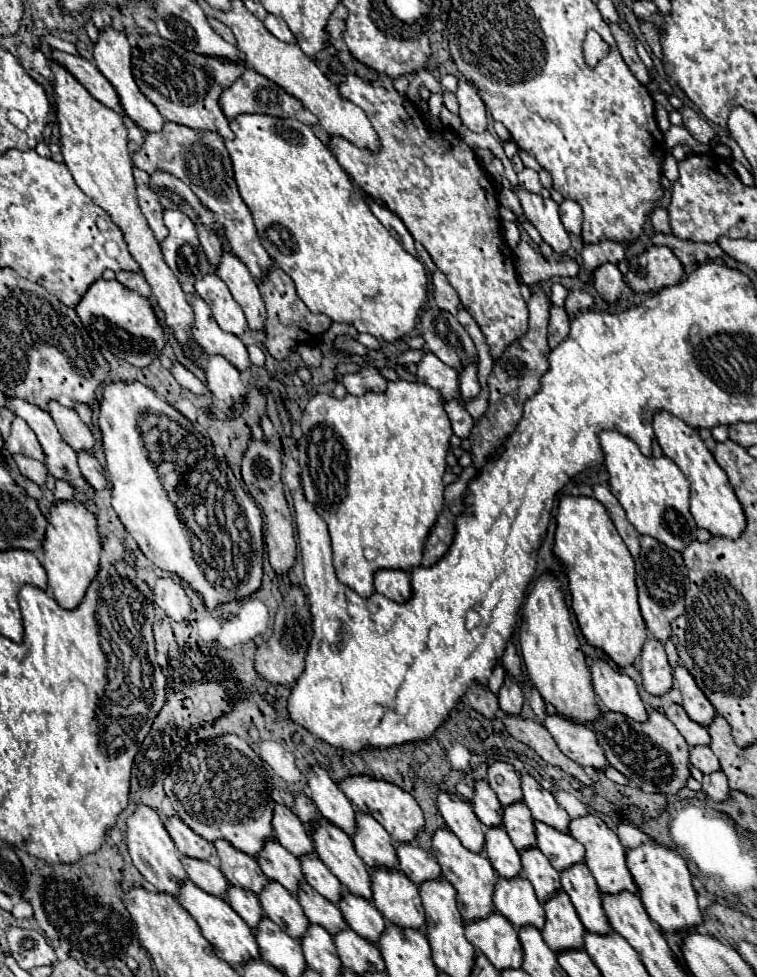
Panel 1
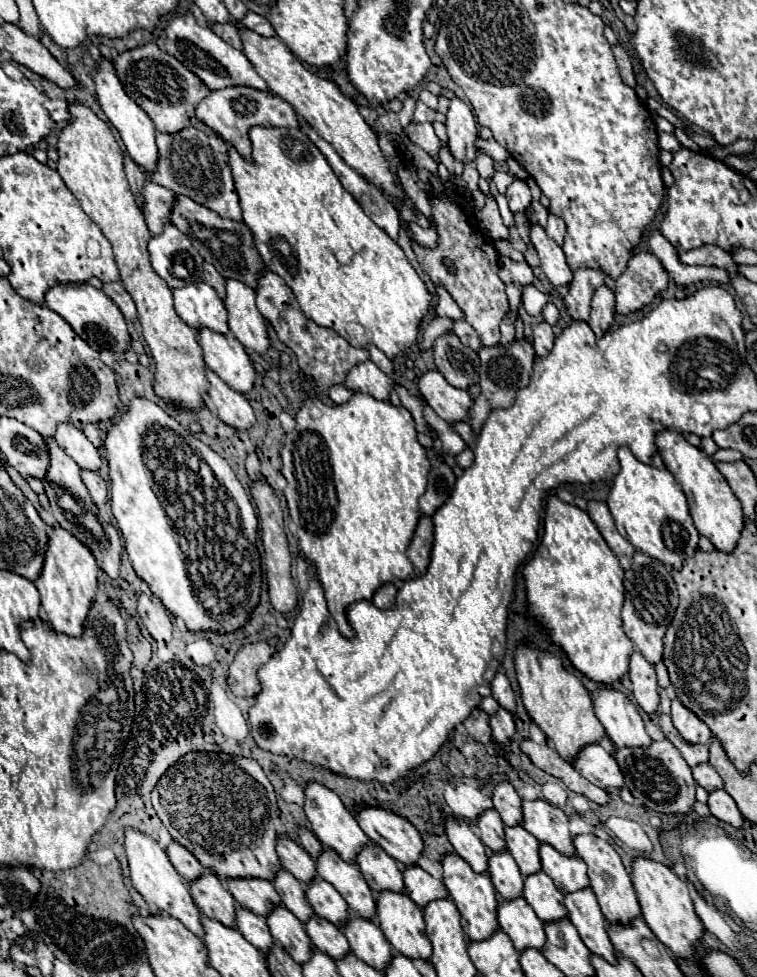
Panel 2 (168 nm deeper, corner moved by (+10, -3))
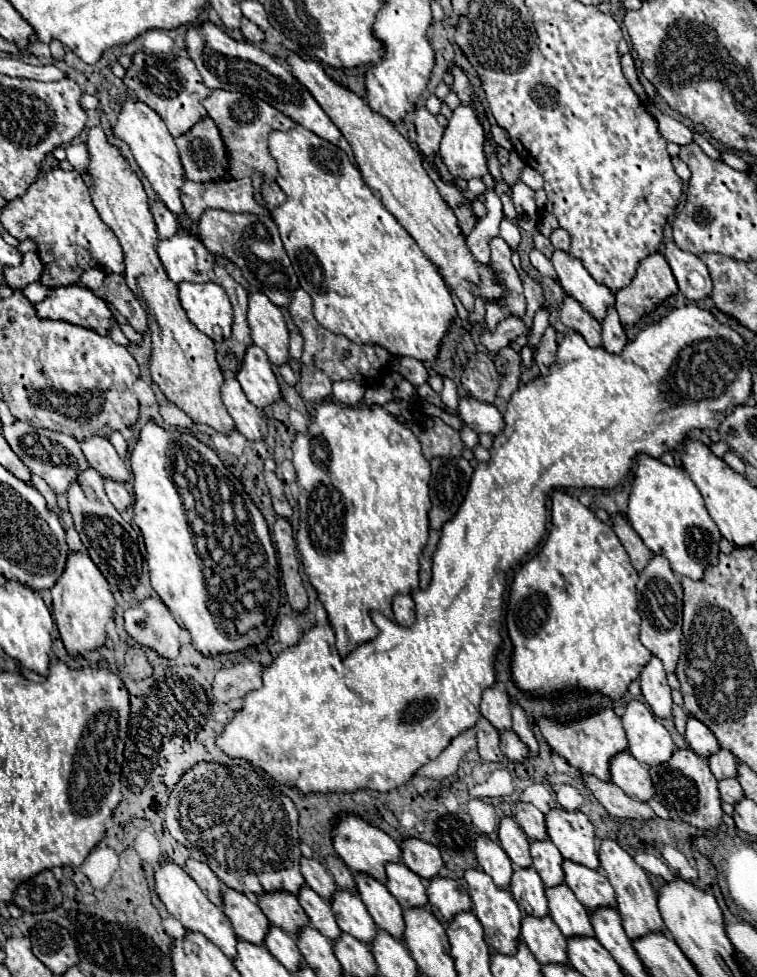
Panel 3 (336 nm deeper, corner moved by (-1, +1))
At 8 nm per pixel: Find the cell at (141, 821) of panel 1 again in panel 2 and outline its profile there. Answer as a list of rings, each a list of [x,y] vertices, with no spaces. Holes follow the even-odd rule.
[[[125,828],[125,854],[129,860],[129,870],[131,870],[131,882],[133,888],[147,900],[153,902],[159,910],[167,912],[169,916],[175,916],[181,920],[193,934],[201,936],[201,912],[195,906],[185,880],[179,876],[179,872],[173,868],[169,862],[165,850],[145,832],[139,832],[135,828]]]

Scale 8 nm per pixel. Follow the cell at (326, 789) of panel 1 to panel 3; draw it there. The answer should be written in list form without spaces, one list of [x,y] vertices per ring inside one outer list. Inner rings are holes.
[[[348,816],[348,820],[340,820],[340,824],[334,828],[334,850],[350,870],[368,874],[380,882],[386,880],[384,866],[388,862],[402,860],[400,846],[390,836],[384,836],[384,832],[380,832],[378,828],[364,824],[364,820],[356,820],[356,816]]]

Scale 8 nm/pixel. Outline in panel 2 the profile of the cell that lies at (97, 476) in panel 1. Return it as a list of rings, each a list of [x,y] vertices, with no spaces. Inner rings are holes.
[[[81,470],[81,480],[87,486],[87,490],[97,506],[107,502],[107,484],[95,470]]]

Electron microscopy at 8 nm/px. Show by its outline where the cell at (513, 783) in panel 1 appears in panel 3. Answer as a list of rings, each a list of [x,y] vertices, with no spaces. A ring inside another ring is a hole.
[[[518,802],[516,804],[516,820],[518,820],[520,828],[526,832],[526,836],[530,838],[530,842],[546,840],[548,838],[544,814],[534,804]]]

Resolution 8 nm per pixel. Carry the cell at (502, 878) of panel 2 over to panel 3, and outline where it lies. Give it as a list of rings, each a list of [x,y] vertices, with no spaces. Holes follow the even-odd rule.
[[[516,868],[510,884],[510,892],[518,902],[520,910],[530,916],[548,916],[548,900],[544,894],[546,886],[534,868]]]

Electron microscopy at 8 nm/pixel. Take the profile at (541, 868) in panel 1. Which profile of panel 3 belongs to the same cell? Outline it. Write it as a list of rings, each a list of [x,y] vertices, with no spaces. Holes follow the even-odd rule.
[[[566,884],[548,888],[546,898],[550,904],[550,916],[566,938],[594,936],[588,910],[576,900],[574,892]]]

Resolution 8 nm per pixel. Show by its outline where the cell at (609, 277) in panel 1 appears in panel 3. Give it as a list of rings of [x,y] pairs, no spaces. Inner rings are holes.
[[[610,306],[608,316],[602,322],[602,344],[610,354],[620,354],[622,348],[626,346],[626,342],[628,342],[628,338],[620,324],[618,312],[614,310],[614,306]]]

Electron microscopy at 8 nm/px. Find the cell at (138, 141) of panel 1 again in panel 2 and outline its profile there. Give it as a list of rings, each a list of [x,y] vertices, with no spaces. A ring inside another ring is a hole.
[[[125,156],[125,174],[127,174],[129,186],[131,186],[133,194],[135,194],[135,200],[141,206],[141,186],[145,182],[145,174],[143,174],[143,170],[137,166],[137,162],[131,156]]]

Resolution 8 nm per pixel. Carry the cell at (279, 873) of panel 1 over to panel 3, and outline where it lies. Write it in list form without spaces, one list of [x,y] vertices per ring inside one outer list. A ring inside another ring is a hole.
[[[304,886],[300,892],[298,892],[298,900],[300,900],[300,906],[304,908],[304,912],[308,914],[310,918],[310,926],[316,928],[322,936],[326,936],[328,940],[336,942],[342,934],[342,930],[338,928],[336,920],[334,920],[334,914],[332,914],[332,908],[330,904],[320,898],[312,888]]]

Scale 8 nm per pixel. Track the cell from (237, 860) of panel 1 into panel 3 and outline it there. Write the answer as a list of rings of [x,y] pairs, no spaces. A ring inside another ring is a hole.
[[[288,892],[258,896],[258,906],[274,926],[282,928],[288,934],[298,934],[310,922],[306,912],[298,904],[298,898]]]

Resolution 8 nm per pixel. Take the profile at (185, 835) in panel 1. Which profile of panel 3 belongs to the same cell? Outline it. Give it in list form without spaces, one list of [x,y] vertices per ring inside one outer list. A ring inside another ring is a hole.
[[[190,858],[186,862],[186,874],[190,874],[194,878],[194,882],[200,886],[200,890],[208,896],[208,900],[212,904],[222,908],[222,884],[216,878],[216,874],[204,862]]]

